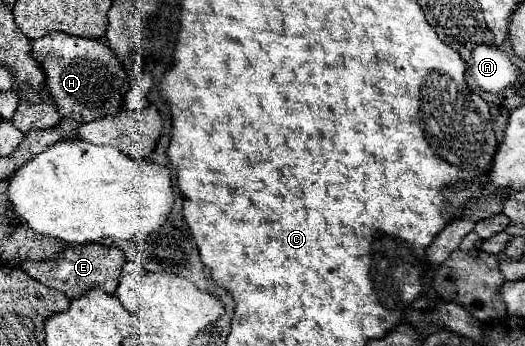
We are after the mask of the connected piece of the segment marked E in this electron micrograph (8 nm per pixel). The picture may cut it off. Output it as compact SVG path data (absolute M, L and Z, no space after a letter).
M93 242L93 244L83 244L83 246L67 246L65 250L61 250L57 254L55 260L25 260L19 266L29 276L39 280L41 284L45 284L49 288L55 288L69 298L69 296L87 294L95 286L101 286L109 294L113 294L117 284L119 284L119 274L121 274L123 264L125 264L125 256L117 246L107 246L107 244L99 244L99 242L95 244Z

